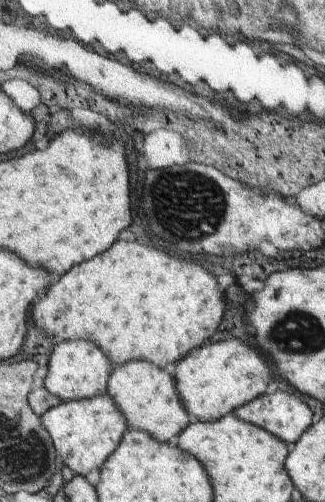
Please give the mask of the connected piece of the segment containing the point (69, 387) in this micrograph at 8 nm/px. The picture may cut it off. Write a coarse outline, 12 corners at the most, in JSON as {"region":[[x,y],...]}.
{"region":[[89,340],[57,342],[43,386],[63,402],[105,395],[113,365]]}

